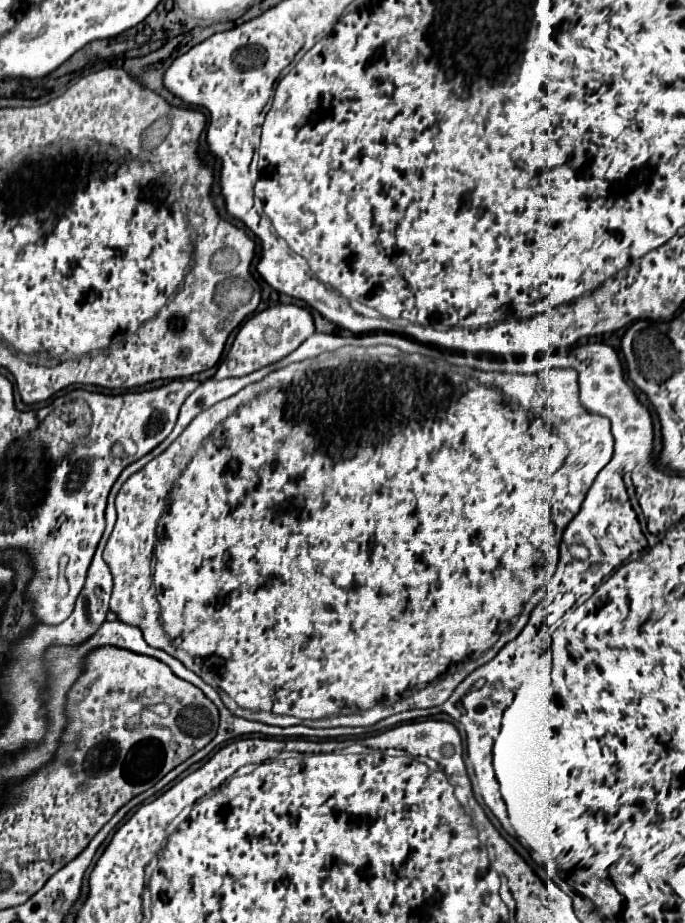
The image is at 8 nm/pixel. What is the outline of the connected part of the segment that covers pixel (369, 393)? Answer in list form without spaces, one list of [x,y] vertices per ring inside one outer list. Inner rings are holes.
[[[342,347],[334,353],[324,353],[320,357],[294,363],[294,379],[290,375],[292,365],[270,373],[266,379],[244,387],[234,397],[216,403],[208,411],[202,411],[162,455],[152,459],[144,469],[134,473],[122,485],[116,497],[118,521],[104,549],[104,561],[110,567],[110,573],[114,577],[110,611],[114,611],[118,621],[138,627],[146,643],[150,643],[152,647],[164,649],[166,653],[180,659],[192,671],[194,671],[194,665],[198,665],[202,667],[204,673],[210,673],[214,681],[212,687],[226,691],[240,707],[226,693],[222,695],[224,705],[234,715],[246,717],[250,721],[262,721],[266,725],[280,725],[280,727],[298,725],[298,723],[306,723],[312,728],[354,727],[354,725],[374,725],[390,715],[396,715],[408,709],[428,709],[428,707],[442,705],[474,669],[478,669],[482,663],[489,662],[507,642],[520,634],[533,608],[546,596],[546,578],[550,578],[557,568],[559,545],[562,540],[558,537],[562,535],[570,519],[578,513],[580,503],[584,501],[586,491],[594,483],[600,469],[612,459],[614,441],[610,433],[610,421],[582,407],[578,399],[578,375],[574,369],[558,369],[558,371],[560,375],[546,377],[546,381],[540,375],[510,375],[510,373],[494,375],[494,385],[504,389],[506,395],[518,399],[520,405],[526,409],[522,409],[512,399],[506,399],[506,395],[498,395],[494,387],[486,387],[484,383],[474,379],[468,367],[454,367],[452,371],[448,363],[434,363],[432,359],[422,357],[418,353],[412,353],[408,359],[408,353],[402,353],[394,347],[372,347],[372,349]],[[530,409],[540,411],[542,417],[550,417],[552,413],[554,419],[558,419],[556,429],[560,429],[560,437],[570,445],[572,451],[544,419],[530,415],[528,413]],[[468,659],[478,659],[478,661],[460,667],[456,673],[448,675],[438,683],[432,683],[436,677],[440,677],[446,671],[448,665],[462,663]]]

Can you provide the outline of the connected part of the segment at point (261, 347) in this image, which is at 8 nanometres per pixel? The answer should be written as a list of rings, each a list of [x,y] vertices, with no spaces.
[[[276,305],[266,311],[260,311],[252,315],[244,325],[238,329],[238,335],[228,351],[228,355],[222,359],[216,379],[226,377],[244,377],[248,373],[254,373],[270,363],[276,363],[278,359],[284,359],[290,351],[294,351],[298,345],[304,343],[314,333],[314,321],[312,315],[296,305]]]

